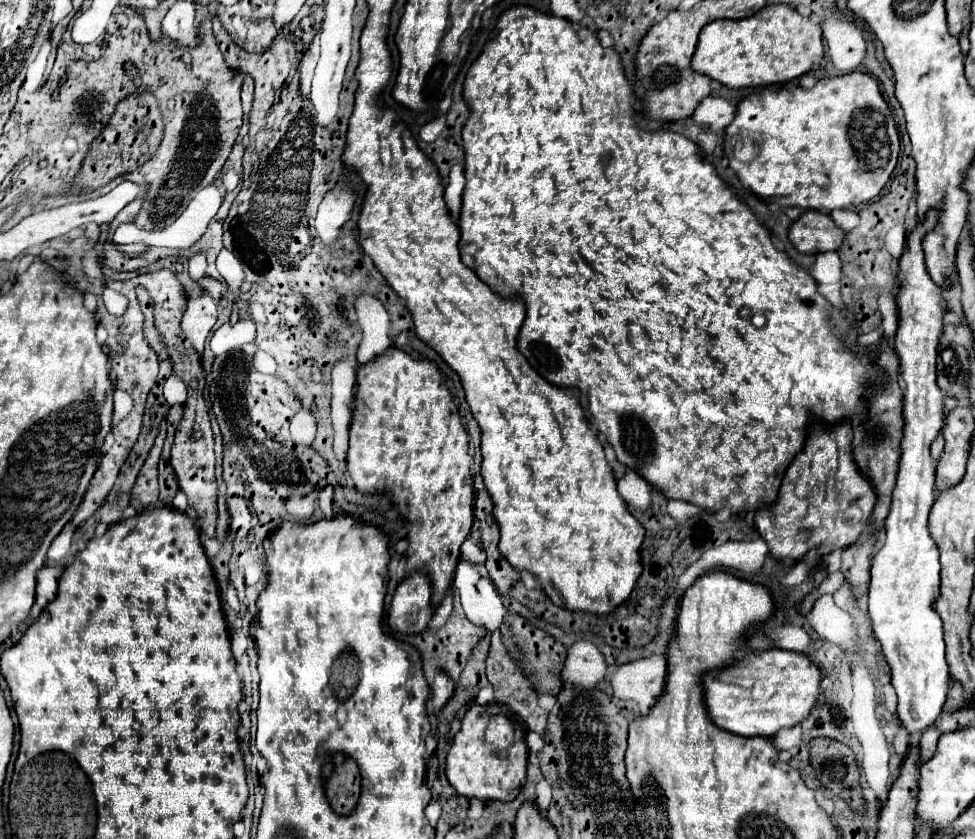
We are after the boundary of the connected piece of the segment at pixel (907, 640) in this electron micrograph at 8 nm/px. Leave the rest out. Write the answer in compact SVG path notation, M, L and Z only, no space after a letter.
M929 212L925 222L917 224L911 232L905 252L899 258L899 270L897 270L897 306L899 306L899 328L895 336L895 346L901 360L901 374L905 380L905 402L903 402L903 414L905 414L905 430L901 440L901 464L899 464L899 476L897 486L893 490L893 502L891 512L885 520L887 538L883 548L873 556L871 576L873 582L869 586L869 616L873 620L875 636L881 644L883 658L887 660L891 668L891 686L897 692L899 704L897 704L897 716L901 724L907 728L909 734L923 732L935 720L941 716L941 708L947 698L949 690L949 668L945 662L945 642L943 642L943 622L937 616L937 612L931 608L939 594L939 550L929 536L927 530L927 516L935 502L933 494L933 480L935 480L935 460L929 456L929 446L943 428L943 398L945 392L937 388L935 382L935 360L937 360L937 344L939 336L943 332L943 316L947 314L947 308L941 306L943 294L947 292L941 286L935 286L933 280L927 274L925 260L923 260L923 248L921 240L927 230L933 228L933 222L937 222L937 212Z

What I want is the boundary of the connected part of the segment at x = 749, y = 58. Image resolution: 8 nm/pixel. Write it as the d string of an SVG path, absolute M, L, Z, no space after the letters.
M767 4L741 20L715 20L699 34L691 68L727 88L755 88L781 84L817 70L823 60L821 28L787 4Z

